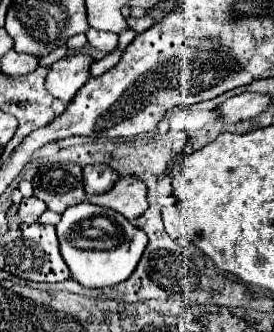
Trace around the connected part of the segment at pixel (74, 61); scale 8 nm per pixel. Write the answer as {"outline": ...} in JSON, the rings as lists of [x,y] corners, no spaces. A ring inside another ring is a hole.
{"outline":[[[74,53],[52,63],[46,77],[46,89],[56,99],[72,101],[80,87],[90,79],[88,65],[92,65],[92,57],[84,53]]]}

